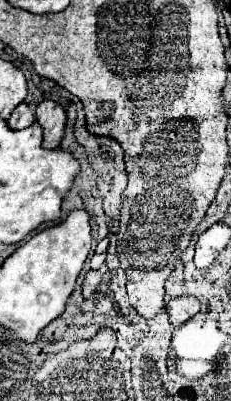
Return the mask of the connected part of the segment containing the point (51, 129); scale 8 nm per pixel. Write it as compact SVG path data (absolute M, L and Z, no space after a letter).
M41 101L35 111L35 121L43 129L43 147L45 149L57 149L63 137L65 127L65 111L55 101Z

